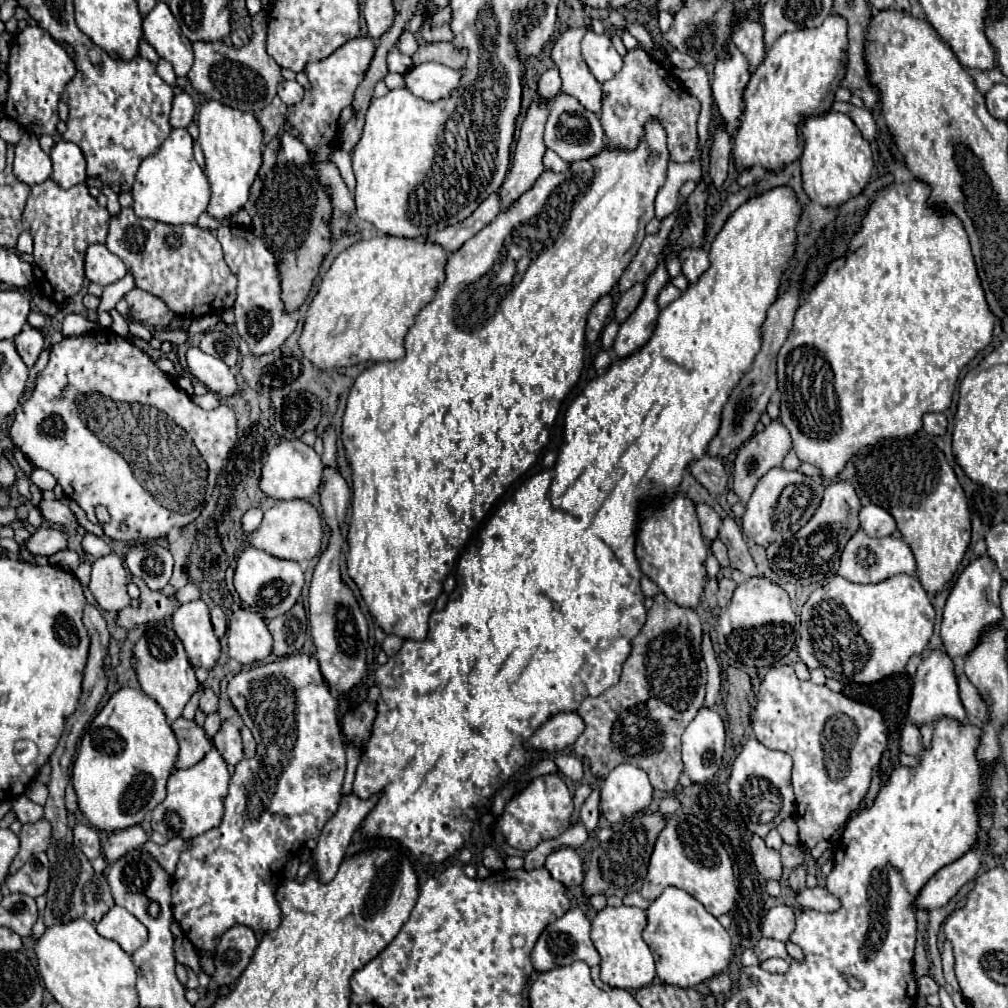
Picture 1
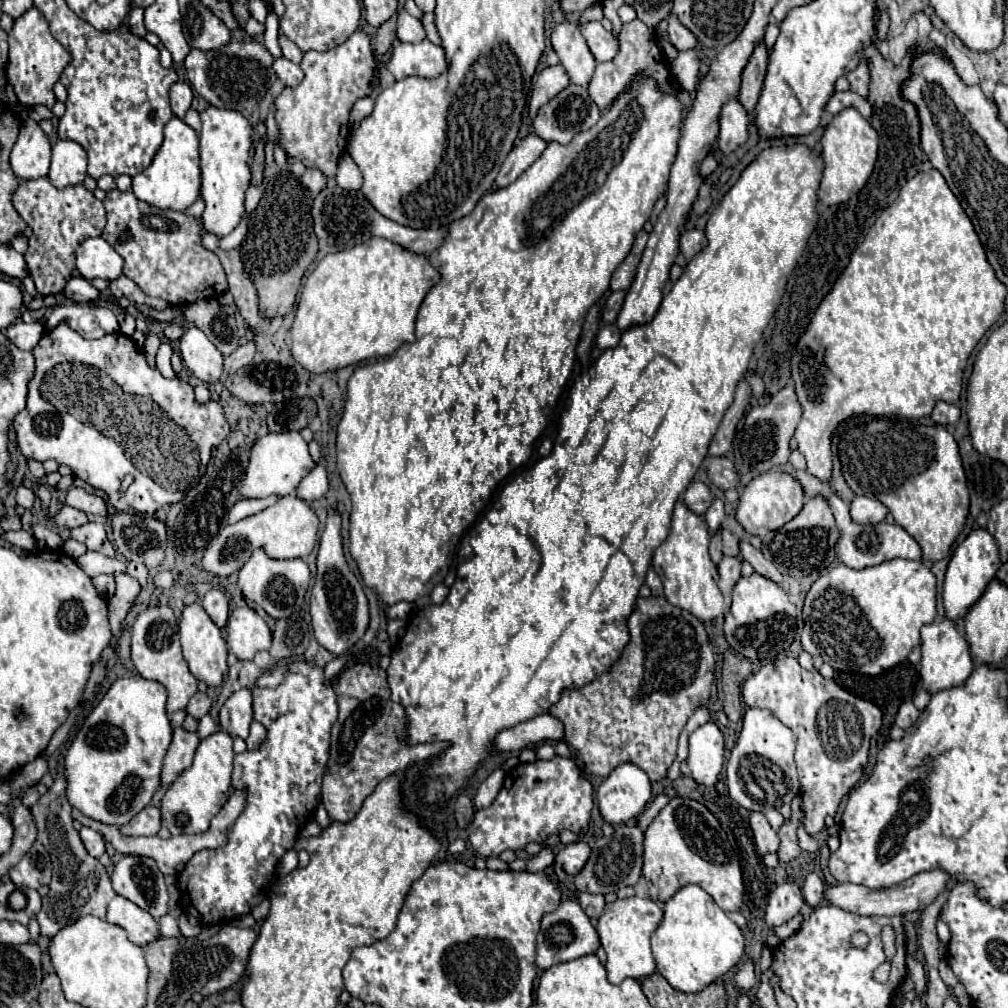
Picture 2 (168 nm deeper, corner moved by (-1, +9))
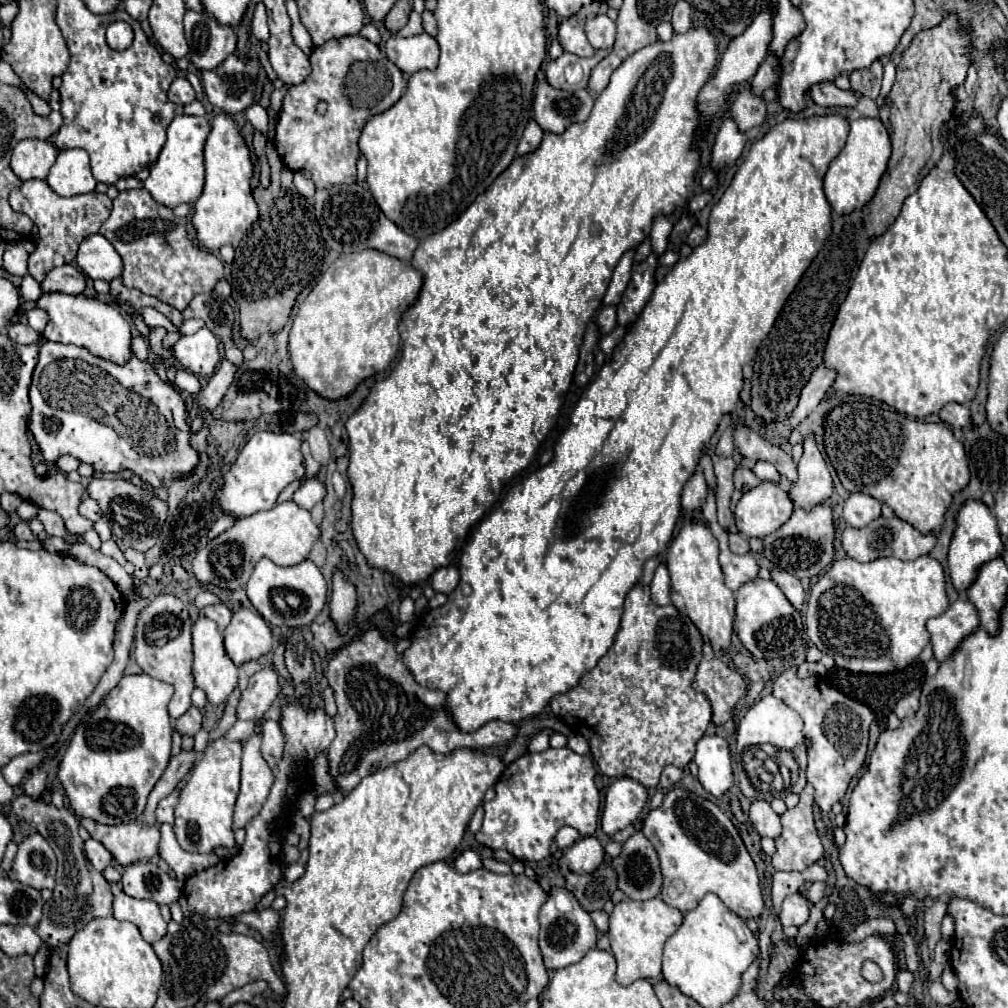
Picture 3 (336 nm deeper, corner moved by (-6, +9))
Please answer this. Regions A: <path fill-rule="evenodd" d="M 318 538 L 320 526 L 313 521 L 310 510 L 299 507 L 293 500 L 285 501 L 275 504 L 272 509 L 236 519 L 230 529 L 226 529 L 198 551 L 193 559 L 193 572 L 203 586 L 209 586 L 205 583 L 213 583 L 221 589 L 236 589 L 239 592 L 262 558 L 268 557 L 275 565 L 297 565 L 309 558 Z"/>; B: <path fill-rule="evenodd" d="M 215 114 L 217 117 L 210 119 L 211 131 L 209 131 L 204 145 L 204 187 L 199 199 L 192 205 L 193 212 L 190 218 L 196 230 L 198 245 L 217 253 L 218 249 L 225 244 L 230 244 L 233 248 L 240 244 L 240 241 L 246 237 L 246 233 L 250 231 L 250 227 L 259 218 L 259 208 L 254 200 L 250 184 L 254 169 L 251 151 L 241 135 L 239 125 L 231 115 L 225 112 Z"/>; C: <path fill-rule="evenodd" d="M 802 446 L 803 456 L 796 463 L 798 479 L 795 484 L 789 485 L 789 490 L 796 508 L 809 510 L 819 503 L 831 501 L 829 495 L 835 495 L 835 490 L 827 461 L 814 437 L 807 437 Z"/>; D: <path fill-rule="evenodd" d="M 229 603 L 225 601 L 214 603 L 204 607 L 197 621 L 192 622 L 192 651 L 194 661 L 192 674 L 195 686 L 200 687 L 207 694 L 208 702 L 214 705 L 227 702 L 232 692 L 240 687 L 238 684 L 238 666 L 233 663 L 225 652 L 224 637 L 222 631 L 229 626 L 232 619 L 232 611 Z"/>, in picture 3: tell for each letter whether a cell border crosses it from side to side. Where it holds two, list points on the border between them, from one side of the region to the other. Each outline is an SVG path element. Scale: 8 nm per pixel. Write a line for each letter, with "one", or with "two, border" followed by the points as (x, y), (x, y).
A: one
B: one
C: one
D: two, border (201, 613), (208, 616), (221, 632)

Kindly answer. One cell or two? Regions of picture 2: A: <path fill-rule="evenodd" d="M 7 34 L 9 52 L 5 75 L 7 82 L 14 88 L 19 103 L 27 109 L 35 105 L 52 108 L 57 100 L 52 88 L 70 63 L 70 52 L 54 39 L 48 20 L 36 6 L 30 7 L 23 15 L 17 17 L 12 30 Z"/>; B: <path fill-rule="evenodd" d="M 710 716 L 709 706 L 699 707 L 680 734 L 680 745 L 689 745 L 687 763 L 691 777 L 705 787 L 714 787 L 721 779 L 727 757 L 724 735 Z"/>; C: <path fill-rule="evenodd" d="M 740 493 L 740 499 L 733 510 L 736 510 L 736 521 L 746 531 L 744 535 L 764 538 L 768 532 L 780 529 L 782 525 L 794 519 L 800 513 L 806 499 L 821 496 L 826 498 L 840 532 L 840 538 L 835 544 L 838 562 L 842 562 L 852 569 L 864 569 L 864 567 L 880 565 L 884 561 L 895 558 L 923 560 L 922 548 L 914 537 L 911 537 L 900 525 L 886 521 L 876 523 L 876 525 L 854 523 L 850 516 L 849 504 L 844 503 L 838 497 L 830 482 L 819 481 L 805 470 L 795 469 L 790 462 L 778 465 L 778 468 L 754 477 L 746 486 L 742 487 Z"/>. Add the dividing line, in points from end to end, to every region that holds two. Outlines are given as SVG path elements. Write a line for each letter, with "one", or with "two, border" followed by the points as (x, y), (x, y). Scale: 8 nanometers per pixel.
A: one
B: two, border (712, 720), (700, 724), (687, 737), (689, 744)
C: two, border (776, 469), (787, 472), (800, 485), (806, 498)

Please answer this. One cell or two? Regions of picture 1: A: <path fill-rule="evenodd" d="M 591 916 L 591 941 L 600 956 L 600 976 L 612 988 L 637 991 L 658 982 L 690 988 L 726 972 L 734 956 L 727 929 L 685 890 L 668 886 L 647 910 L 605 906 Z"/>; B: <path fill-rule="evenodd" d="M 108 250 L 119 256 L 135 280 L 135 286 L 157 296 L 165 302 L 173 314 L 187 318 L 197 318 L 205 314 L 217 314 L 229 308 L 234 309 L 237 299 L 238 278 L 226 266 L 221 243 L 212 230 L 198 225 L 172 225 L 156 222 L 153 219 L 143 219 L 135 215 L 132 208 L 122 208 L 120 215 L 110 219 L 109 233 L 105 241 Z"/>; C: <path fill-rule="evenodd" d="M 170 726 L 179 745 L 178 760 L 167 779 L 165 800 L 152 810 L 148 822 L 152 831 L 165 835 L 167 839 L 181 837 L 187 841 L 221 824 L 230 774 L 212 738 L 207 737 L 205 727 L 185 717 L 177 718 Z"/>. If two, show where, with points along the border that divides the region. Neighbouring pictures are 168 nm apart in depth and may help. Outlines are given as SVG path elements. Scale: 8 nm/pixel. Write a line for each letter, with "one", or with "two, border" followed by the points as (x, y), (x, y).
A: two, border (646, 911), (646, 924), (642, 929), (641, 937), (652, 956), (657, 979)
B: one
C: two, border (214, 747), (193, 765), (175, 767)

